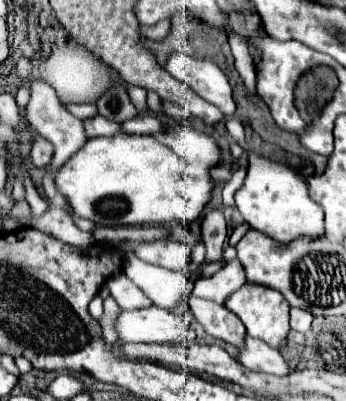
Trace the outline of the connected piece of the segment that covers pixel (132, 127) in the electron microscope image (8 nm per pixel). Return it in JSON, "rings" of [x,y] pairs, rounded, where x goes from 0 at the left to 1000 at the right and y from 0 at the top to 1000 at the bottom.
{"rings":[[[402,287],[402,292],[379,297],[379,302],[350,307],[350,322],[355,322],[361,332],[425,337],[425,332],[454,332],[454,327],[465,327],[471,312],[465,312],[465,302],[460,302],[454,292],[442,292],[442,287],[413,287],[413,292]]]}

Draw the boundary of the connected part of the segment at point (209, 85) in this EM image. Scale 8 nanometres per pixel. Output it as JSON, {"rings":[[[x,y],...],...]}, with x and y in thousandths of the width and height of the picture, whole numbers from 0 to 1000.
{"rings":[[[500,132],[474,170],[523,207],[546,212],[592,252],[633,267],[650,292],[673,287],[673,222],[662,217],[656,192],[624,157],[564,147],[540,132]]]}

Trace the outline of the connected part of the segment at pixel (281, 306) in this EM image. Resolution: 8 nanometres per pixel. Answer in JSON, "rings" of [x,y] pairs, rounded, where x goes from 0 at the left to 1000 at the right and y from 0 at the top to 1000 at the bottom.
{"rings":[[[702,711],[650,751],[650,761],[697,796],[714,820],[714,835],[772,850],[795,870],[824,860],[824,845],[835,835],[835,756],[806,726],[766,711]]]}

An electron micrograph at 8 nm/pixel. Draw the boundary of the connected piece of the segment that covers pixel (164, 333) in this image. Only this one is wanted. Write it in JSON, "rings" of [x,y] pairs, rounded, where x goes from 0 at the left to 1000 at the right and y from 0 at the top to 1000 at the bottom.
{"rings":[[[436,761],[355,776],[338,796],[338,825],[355,855],[529,855],[546,805],[552,800],[512,776]]]}

